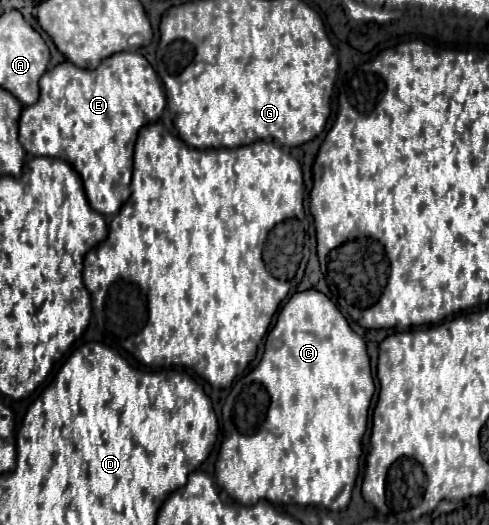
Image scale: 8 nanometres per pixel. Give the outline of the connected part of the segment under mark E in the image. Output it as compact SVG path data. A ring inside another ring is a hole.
M118 52L102 60L96 70L82 70L72 62L64 62L42 76L38 102L22 110L20 144L32 156L52 156L68 162L80 174L90 206L104 216L116 216L132 194L130 178L136 136L144 124L158 122L164 108L166 94L162 84L154 68L138 52Z

